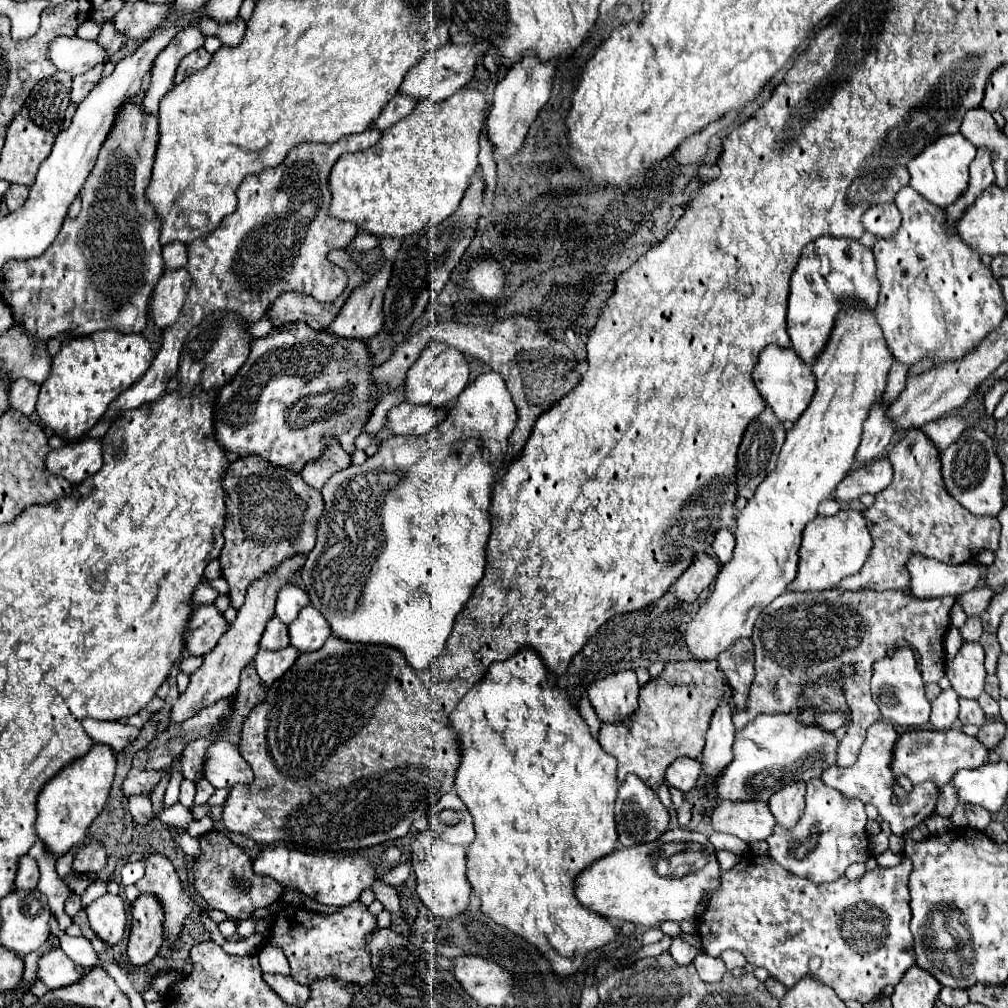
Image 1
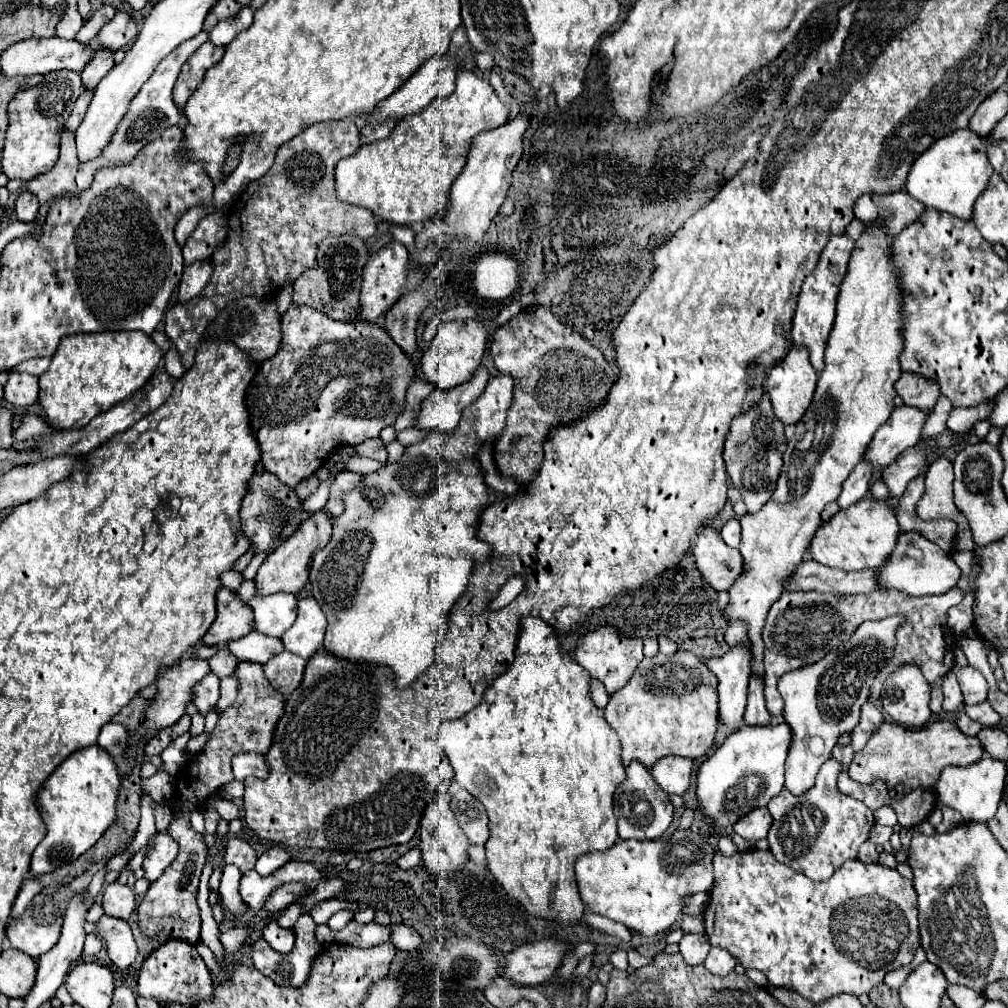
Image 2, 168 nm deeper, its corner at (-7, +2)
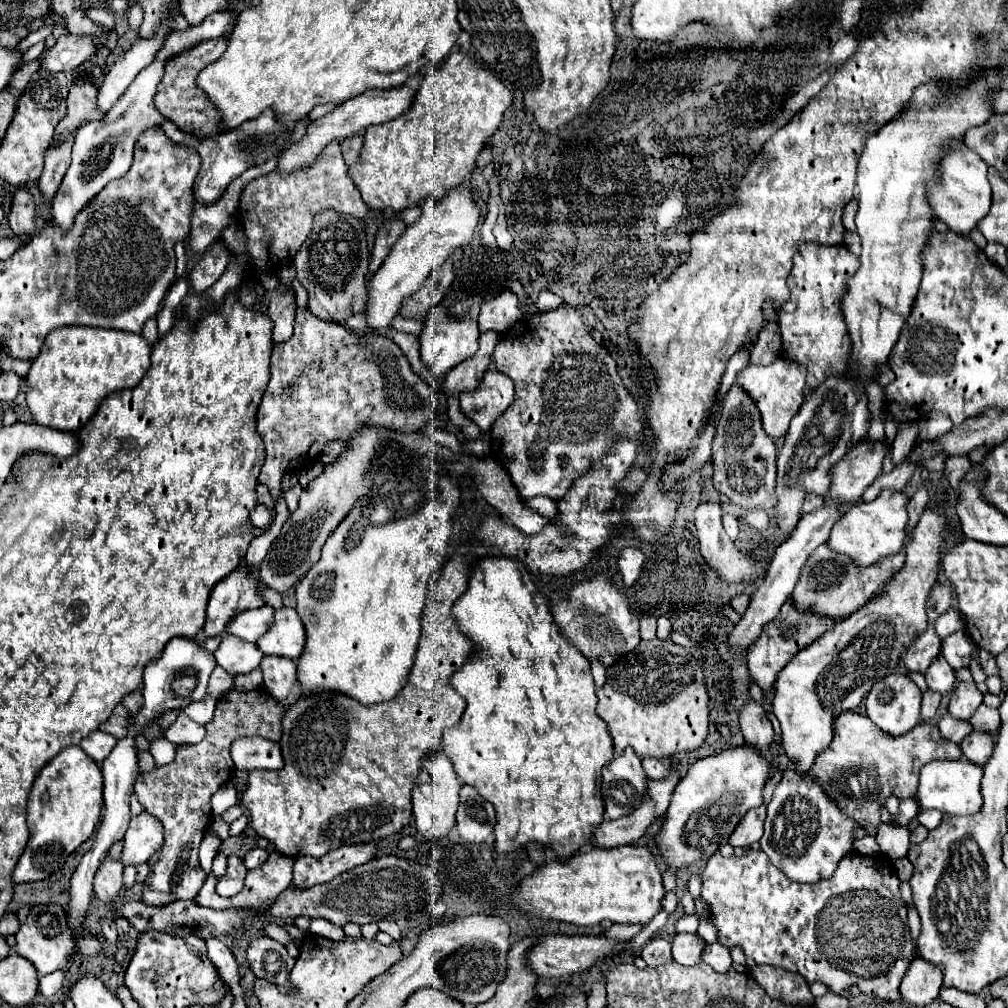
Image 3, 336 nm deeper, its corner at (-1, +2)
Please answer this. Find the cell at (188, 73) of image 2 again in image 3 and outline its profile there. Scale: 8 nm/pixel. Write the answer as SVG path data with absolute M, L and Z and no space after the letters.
M218 37L218 39L210 39L210 41L202 41L200 45L172 57L166 67L164 67L164 79L160 81L160 87L154 95L154 103L156 109L170 121L174 121L178 125L180 131L196 135L196 137L208 137L208 135L216 135L220 133L220 113L216 111L216 107L212 107L208 95L204 95L204 91L198 89L196 85L196 75L208 67L210 63L214 63L224 51L226 51L228 39L226 37Z

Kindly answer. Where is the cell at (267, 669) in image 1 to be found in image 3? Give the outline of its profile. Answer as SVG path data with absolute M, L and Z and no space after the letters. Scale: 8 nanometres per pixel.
M264 657L262 663L264 689L280 703L288 699L296 685L296 661L284 657Z

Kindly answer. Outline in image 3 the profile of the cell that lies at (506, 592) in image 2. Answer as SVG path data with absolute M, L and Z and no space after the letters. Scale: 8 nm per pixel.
M496 555L480 557L474 567L470 567L468 591L452 605L452 615L476 649L476 655L450 677L452 687L468 705L460 723L444 731L442 749L446 749L450 759L442 749L434 749L422 761L420 775L412 789L416 829L424 841L442 839L450 833L462 779L494 805L498 819L494 833L500 853L514 853L526 843L536 841L556 851L556 857L564 861L580 847L588 845L592 827L604 821L600 771L614 757L614 743L606 723L596 715L598 697L590 661L560 635L560 627L556 627L546 597L536 589L520 561Z

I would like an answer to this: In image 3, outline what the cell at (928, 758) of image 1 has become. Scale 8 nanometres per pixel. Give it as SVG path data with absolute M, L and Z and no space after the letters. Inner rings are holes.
M846 711L840 713L836 717L836 727L834 727L834 739L828 745L828 751L822 751L816 757L816 763L808 769L806 777L814 779L816 783L820 783L824 787L824 793L828 793L828 797L840 807L840 811L844 811L846 815L852 815L852 819L856 819L856 823L860 823L860 827L868 833L868 835L876 835L878 825L880 825L880 811L882 811L882 803L890 797L896 795L898 799L908 799L916 795L916 787L918 787L918 775L920 769L936 759L960 759L962 751L956 743L944 739L938 731L938 727L934 723L920 723L916 725L912 731L908 731L908 735L900 735L900 737L892 737L892 735L884 735L876 725L872 727L872 723L868 721L866 715L854 713L854 711ZM852 775L868 775L866 781L862 781L862 797L854 797L852 795Z

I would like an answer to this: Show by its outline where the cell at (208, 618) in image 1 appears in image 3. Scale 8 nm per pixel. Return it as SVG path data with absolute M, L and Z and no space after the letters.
M246 565L236 567L230 575L220 579L216 587L212 587L208 609L206 609L206 623L204 635L224 635L228 621L244 609L258 609L264 605L264 599L258 595L260 579L256 571L248 569Z

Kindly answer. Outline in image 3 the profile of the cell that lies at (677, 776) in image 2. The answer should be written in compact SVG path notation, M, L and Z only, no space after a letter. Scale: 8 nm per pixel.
M644 757L642 769L650 779L664 779L670 775L670 759L668 757Z

